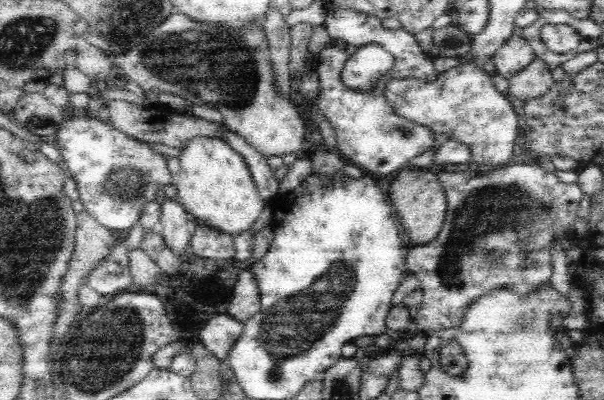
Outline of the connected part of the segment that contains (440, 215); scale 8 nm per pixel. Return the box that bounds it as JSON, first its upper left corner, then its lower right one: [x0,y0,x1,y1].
[387,168,447,245]

